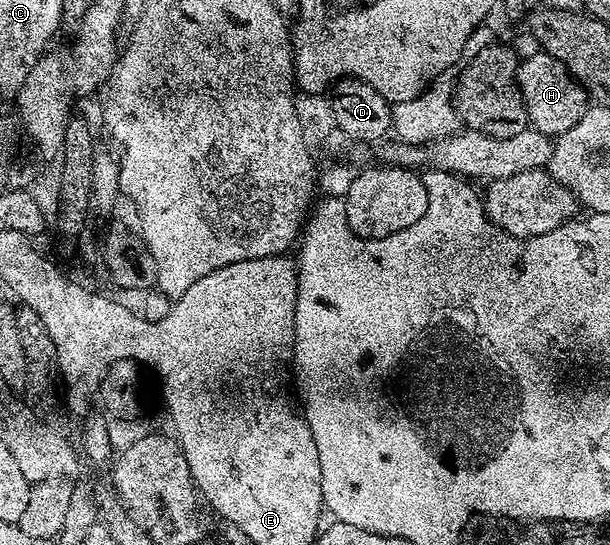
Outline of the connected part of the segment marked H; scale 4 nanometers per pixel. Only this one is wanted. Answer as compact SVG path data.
M543 50L539 51L536 56L520 62L519 67L515 71L515 82L519 85L519 92L527 110L528 124L534 130L540 131L542 135L548 137L558 137L561 133L567 131L589 106L589 100L587 100L586 95L588 92L585 87L574 78L561 61L554 59L551 55L547 55Z

